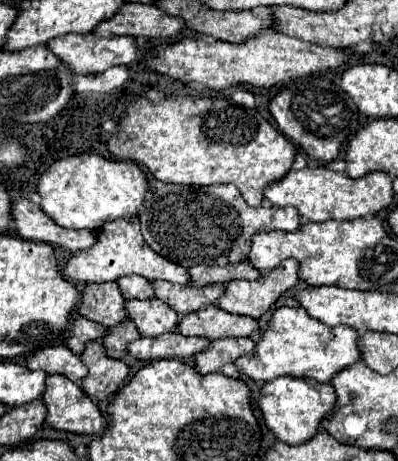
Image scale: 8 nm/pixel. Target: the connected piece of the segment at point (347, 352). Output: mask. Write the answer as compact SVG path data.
M278 308L272 316L270 328L262 334L256 350L236 360L236 366L252 380L274 380L278 376L300 376L318 382L330 382L338 370L344 370L362 360L358 348L358 332L350 326L330 328L328 324L308 316L304 308Z

